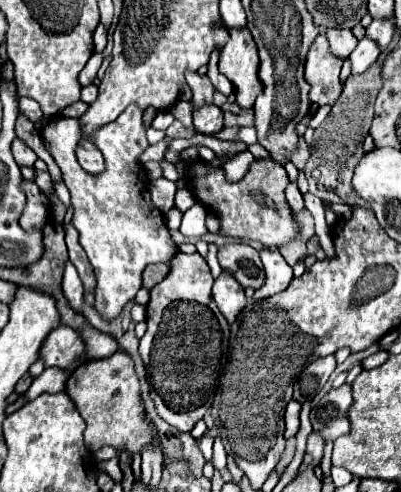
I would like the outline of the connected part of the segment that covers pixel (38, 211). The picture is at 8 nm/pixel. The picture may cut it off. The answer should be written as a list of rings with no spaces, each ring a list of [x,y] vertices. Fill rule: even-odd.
[[[23,181],[21,187],[27,193],[27,207],[21,215],[21,227],[25,231],[29,231],[33,227],[43,229],[43,225],[49,221],[49,199],[31,181]]]

